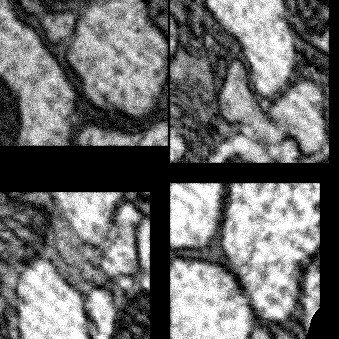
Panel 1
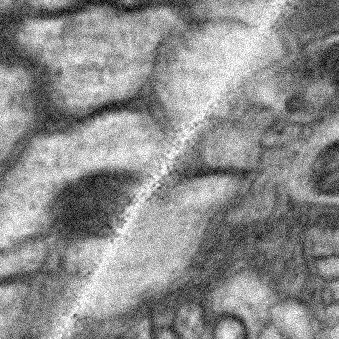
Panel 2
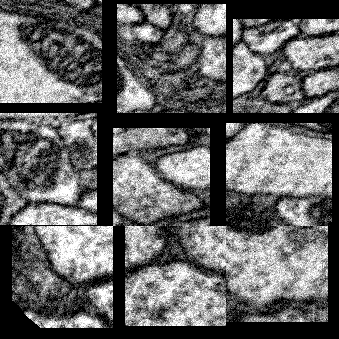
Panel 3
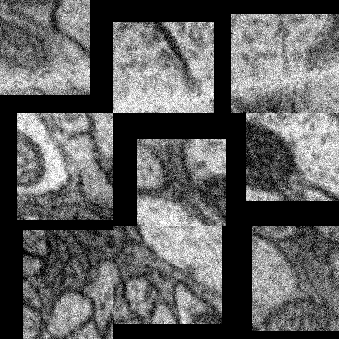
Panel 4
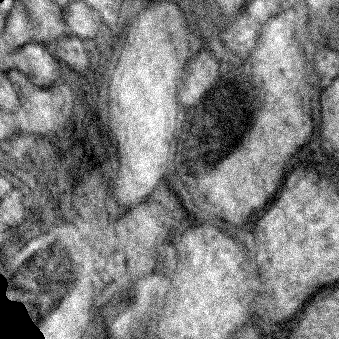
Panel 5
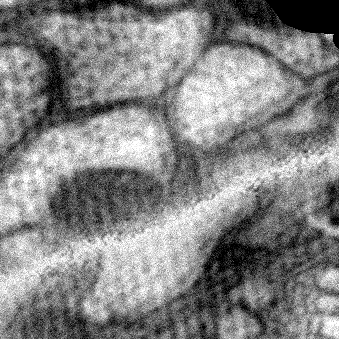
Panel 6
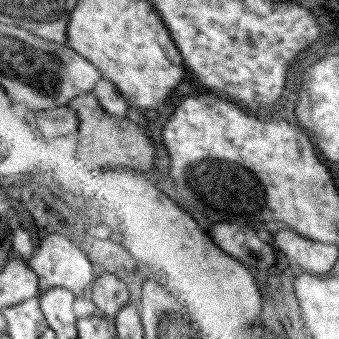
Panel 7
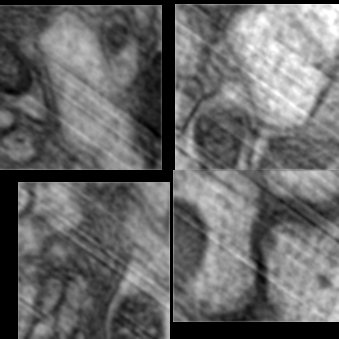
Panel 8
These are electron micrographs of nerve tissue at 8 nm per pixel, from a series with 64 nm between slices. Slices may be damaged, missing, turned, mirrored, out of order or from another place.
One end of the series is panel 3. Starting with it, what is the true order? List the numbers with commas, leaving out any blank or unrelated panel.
3, 8, 7, 4, 2, 5, 1, 6

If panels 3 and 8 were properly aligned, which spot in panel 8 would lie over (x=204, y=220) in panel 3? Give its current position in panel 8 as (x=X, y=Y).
(x=180, y=273)

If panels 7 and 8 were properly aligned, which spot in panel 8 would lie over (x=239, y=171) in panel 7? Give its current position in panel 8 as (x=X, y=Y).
(x=196, y=242)

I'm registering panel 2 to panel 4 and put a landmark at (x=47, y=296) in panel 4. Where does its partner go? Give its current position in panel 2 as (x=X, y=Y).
(x=304, y=297)

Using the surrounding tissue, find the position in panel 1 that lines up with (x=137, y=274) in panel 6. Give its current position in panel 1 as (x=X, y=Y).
(x=50, y=337)

